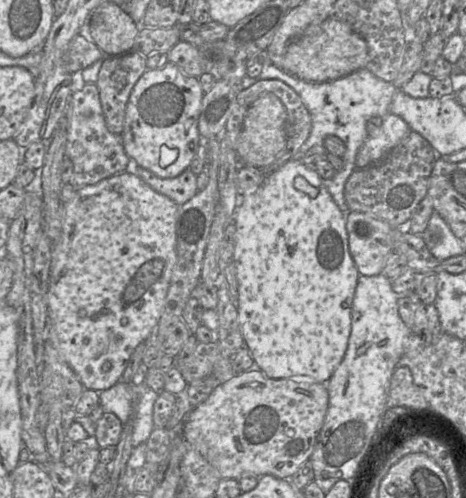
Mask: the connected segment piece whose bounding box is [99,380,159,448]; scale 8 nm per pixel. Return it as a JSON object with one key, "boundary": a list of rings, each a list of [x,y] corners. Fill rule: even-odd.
{"boundary":[[[122,380],[99,392],[104,413],[115,414],[123,425],[131,423],[132,447],[146,443],[155,428],[153,407],[159,393],[145,383],[134,385]]]}

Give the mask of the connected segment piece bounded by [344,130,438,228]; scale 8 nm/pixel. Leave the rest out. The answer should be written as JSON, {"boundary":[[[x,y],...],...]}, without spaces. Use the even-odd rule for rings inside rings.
{"boundary":[[[412,130],[409,131],[379,163],[356,168],[350,175],[344,188],[344,196],[349,210],[367,213],[386,221],[393,228],[405,228],[417,205],[428,194],[429,179],[437,158],[436,150],[422,135]]]}

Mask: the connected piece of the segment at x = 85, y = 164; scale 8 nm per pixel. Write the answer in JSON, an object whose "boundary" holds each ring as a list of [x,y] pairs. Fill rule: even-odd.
{"boundary":[[[86,83],[82,89],[71,94],[67,109],[65,110],[65,117],[68,120],[65,155],[73,163],[73,174],[70,183],[74,187],[96,184],[102,179],[124,172],[131,167],[133,163],[125,152],[121,135],[110,132],[106,126],[96,84]]]}

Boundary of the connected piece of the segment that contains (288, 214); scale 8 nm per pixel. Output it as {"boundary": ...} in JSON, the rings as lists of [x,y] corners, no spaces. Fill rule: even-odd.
{"boundary":[[[291,159],[278,170],[268,173],[263,184],[252,193],[239,199],[238,208],[235,212],[235,224],[236,248],[234,263],[239,284],[238,314],[240,328],[245,340],[244,346],[250,350],[254,362],[271,378],[291,378],[304,375],[312,377],[318,383],[327,383],[346,352],[352,326],[354,292],[360,276],[348,248],[346,215],[333,200],[315,168]],[[298,176],[304,177],[312,186],[318,189],[316,198],[310,198],[307,194],[294,187],[294,179]]]}

